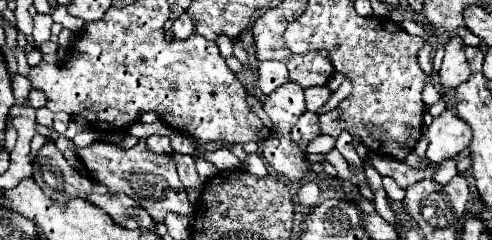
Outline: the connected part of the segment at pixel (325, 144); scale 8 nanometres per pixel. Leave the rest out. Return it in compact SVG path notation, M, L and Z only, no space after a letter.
M319 135L311 141L311 147L309 147L309 153L327 153L335 147L335 137L331 135Z

